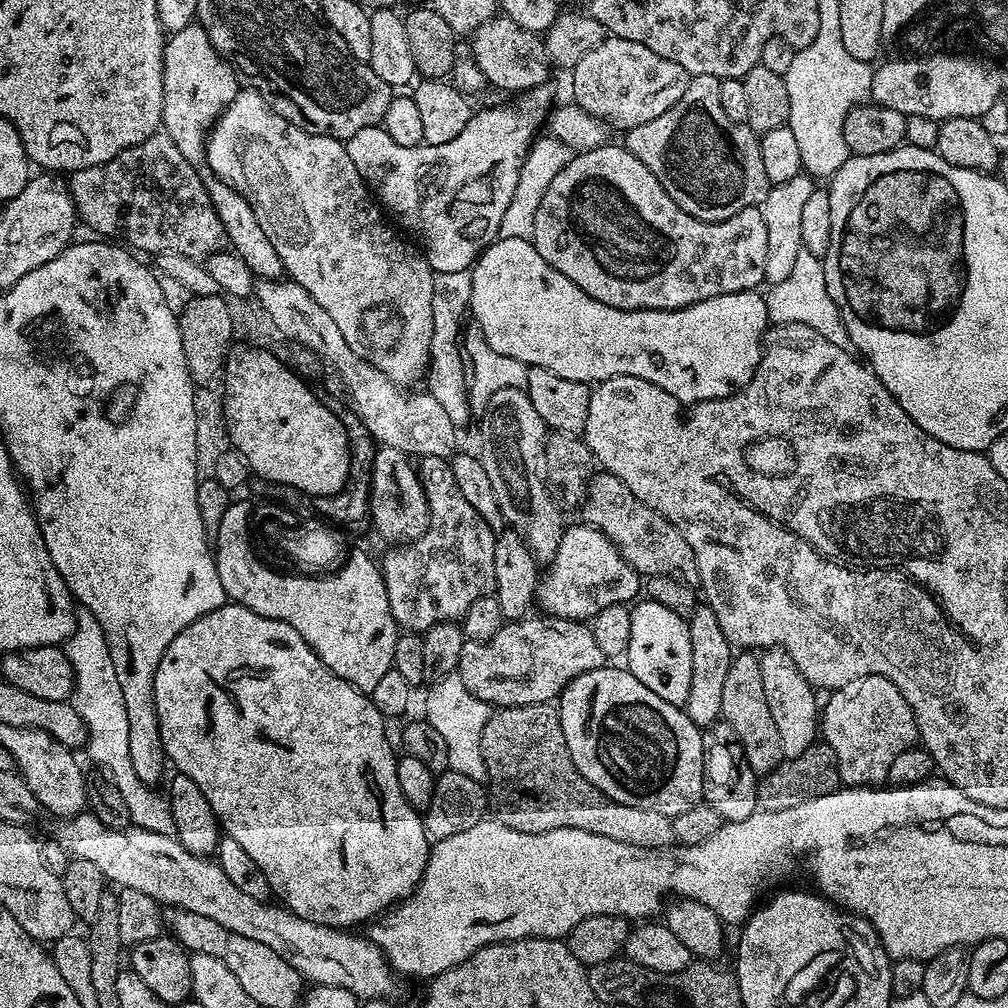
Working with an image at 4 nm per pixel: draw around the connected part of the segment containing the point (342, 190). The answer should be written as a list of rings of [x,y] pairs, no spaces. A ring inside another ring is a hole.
[[[241,90],[234,98],[234,102],[230,102],[230,106],[216,119],[211,132],[208,133],[206,164],[209,169],[212,167],[211,175],[213,177],[223,180],[234,190],[238,190],[238,194],[242,194],[246,198],[246,202],[250,202],[250,206],[254,210],[254,218],[258,218],[258,226],[262,226],[266,238],[270,238],[270,246],[274,246],[274,250],[278,250],[278,258],[282,258],[285,273],[295,284],[305,288],[314,298],[314,302],[318,302],[318,306],[322,306],[322,310],[326,310],[326,314],[330,314],[330,318],[334,318],[338,330],[342,330],[342,338],[346,338],[346,346],[350,346],[350,350],[354,350],[354,354],[358,354],[363,360],[370,362],[379,372],[386,374],[401,386],[409,386],[408,384],[414,383],[419,376],[421,379],[425,375],[429,365],[430,338],[434,333],[434,313],[431,305],[434,273],[423,255],[417,249],[415,252],[399,236],[401,233],[391,223],[388,225],[384,221],[385,213],[382,211],[381,205],[374,199],[368,185],[358,174],[354,162],[350,162],[348,149],[341,141],[329,136],[315,136],[286,122],[286,118],[282,118],[273,108],[268,107],[266,101],[257,92]]]

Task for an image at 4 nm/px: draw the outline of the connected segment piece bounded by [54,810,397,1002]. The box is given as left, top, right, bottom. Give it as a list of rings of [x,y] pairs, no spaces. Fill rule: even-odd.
[[[88,810],[79,812],[77,816],[61,819],[57,824],[60,825],[54,832],[54,838],[68,851],[69,857],[94,862],[94,866],[102,870],[104,879],[109,885],[116,884],[117,889],[142,890],[142,894],[150,894],[150,898],[154,898],[162,906],[169,906],[171,909],[181,908],[190,914],[202,914],[202,918],[211,918],[212,921],[218,922],[218,926],[234,930],[234,934],[254,938],[254,942],[262,942],[262,946],[274,950],[278,958],[294,966],[294,970],[298,970],[298,974],[313,985],[325,984],[331,988],[350,990],[350,994],[354,994],[361,1002],[382,1000],[393,995],[392,987],[395,986],[397,977],[377,944],[372,943],[365,935],[352,936],[356,934],[348,930],[306,922],[306,918],[298,918],[298,914],[289,912],[279,903],[276,905],[268,900],[250,898],[250,894],[238,890],[238,886],[234,886],[234,882],[230,882],[230,878],[222,874],[215,859],[190,854],[190,850],[186,850],[186,846],[182,846],[175,836],[154,834],[154,830],[135,826],[125,829],[113,828],[112,825],[105,824],[99,815]]]

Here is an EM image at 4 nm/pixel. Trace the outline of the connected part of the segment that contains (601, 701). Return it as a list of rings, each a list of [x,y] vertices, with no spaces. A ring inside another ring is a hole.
[[[605,666],[598,670],[590,670],[578,678],[567,681],[563,685],[558,697],[558,707],[560,710],[560,721],[562,722],[562,734],[566,734],[566,746],[570,750],[570,758],[574,758],[574,766],[578,766],[580,773],[591,784],[598,786],[598,790],[602,790],[602,794],[614,798],[614,802],[622,802],[626,806],[642,806],[645,814],[655,814],[657,817],[660,815],[665,816],[665,818],[671,818],[682,814],[685,810],[690,810],[690,806],[703,801],[704,732],[688,717],[687,711],[681,705],[666,702],[666,698],[658,698],[658,694],[654,694],[654,690],[649,690],[647,686],[642,686],[642,682],[638,682],[638,678],[634,678],[634,674],[628,671],[627,667],[611,668],[611,666]]]

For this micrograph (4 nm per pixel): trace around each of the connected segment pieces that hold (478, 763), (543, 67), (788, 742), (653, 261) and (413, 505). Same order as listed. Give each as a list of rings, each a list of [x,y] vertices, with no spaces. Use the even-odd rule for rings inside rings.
[[[459,674],[443,675],[431,686],[433,688],[424,700],[422,716],[446,741],[449,769],[458,774],[466,774],[466,778],[487,781],[486,762],[482,758],[482,730],[486,730],[490,715],[489,704],[470,694],[470,690],[466,690],[466,682],[462,682]]]
[[[497,14],[470,36],[470,47],[478,70],[482,70],[485,81],[504,92],[519,94],[529,92],[540,84],[549,83],[550,61],[543,39],[530,30],[522,30],[518,22],[509,16]]]
[[[769,648],[759,653],[762,670],[762,686],[766,689],[766,702],[770,705],[770,714],[774,717],[774,727],[782,742],[782,754],[785,758],[802,754],[818,740],[818,700],[817,689],[794,666],[794,658],[782,648]]]
[[[609,142],[602,148],[577,151],[570,163],[562,170],[558,170],[558,175],[554,178],[554,182],[550,182],[546,194],[542,194],[542,206],[538,206],[538,214],[534,214],[534,234],[531,241],[538,250],[538,254],[542,254],[542,258],[546,258],[546,262],[550,262],[550,266],[554,266],[554,270],[566,274],[566,278],[570,278],[570,282],[574,282],[574,286],[586,290],[586,294],[590,294],[590,298],[598,298],[598,302],[606,302],[606,306],[614,306],[618,310],[630,310],[631,312],[634,310],[672,312],[675,308],[685,308],[702,302],[706,298],[735,292],[750,292],[759,289],[761,287],[759,284],[765,283],[766,222],[764,213],[759,207],[747,208],[725,220],[694,218],[690,214],[686,214],[686,210],[682,210],[682,206],[678,206],[678,202],[674,202],[674,198],[670,198],[670,194],[666,194],[662,182],[658,182],[658,178],[654,178],[654,174],[650,174],[650,170],[646,170],[646,166],[642,166],[642,162],[638,162],[638,158],[634,158],[634,154],[630,154],[623,146],[615,148],[614,144]]]
[[[381,445],[375,454],[369,490],[370,524],[384,540],[399,546],[417,540],[428,529],[428,503],[417,465],[396,447]]]

